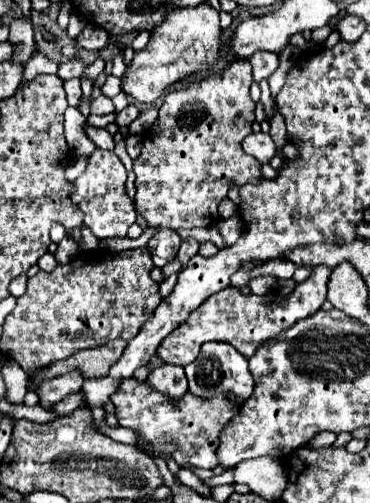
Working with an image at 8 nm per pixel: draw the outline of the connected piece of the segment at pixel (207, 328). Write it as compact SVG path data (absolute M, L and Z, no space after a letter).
M315 267L311 275L295 287L295 291L289 297L281 297L277 291L267 293L263 297L257 295L243 295L237 287L227 287L215 295L211 295L201 307L197 307L177 331L173 331L157 349L157 355L165 363L173 365L189 365L193 359L197 359L197 351L207 341L223 341L233 345L243 357L251 357L257 347L281 331L289 329L299 319L305 319L321 309L325 297L327 297L327 281L329 281L331 269L329 267Z

